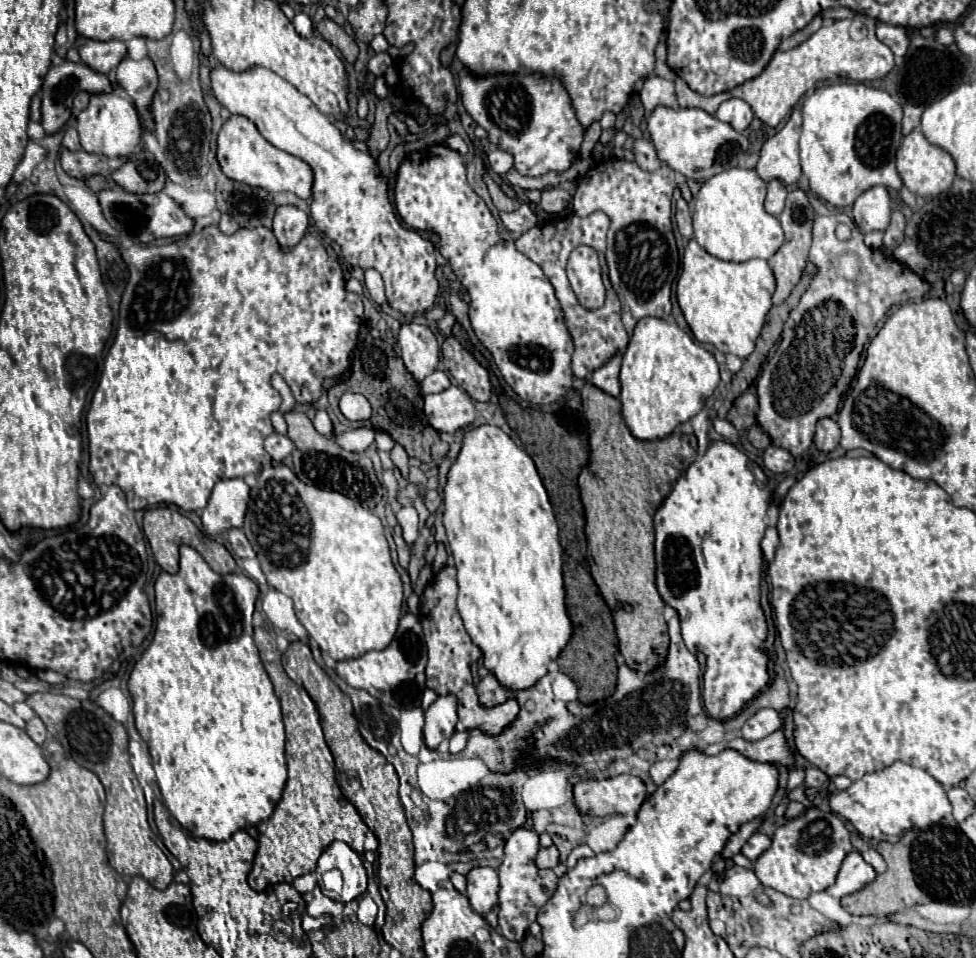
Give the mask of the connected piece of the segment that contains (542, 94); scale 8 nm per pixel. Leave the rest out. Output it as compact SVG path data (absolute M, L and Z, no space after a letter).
M467 70L461 72L461 100L469 116L487 130L489 140L501 150L509 152L515 158L515 170L523 176L543 176L547 172L565 172L571 168L579 146L583 142L583 126L575 118L575 110L571 106L571 98L567 90L555 78L541 78L539 74L501 74L501 76L485 76L477 78Z

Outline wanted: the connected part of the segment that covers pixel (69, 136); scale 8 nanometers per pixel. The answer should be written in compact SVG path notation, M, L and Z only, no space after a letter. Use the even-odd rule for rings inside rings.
M67 128L65 130L65 136L63 136L63 146L69 148L69 150L79 150L81 144L79 144L79 136L77 136L77 130L75 128Z

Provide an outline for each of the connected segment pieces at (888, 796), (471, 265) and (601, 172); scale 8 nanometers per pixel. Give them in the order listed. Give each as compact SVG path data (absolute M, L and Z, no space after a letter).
M895 762L889 768L865 774L861 780L853 782L851 788L831 794L829 804L831 810L847 818L863 838L887 842L899 842L907 830L923 830L951 814L951 802L943 786L925 770L905 762Z
M435 144L419 154L409 154L401 164L395 182L395 208L401 220L415 230L431 230L441 238L441 254L449 260L459 282L467 288L471 298L469 318L477 338L493 354L505 382L531 404L551 404L567 394L573 384L571 354L573 340L569 336L565 316L553 286L543 270L517 248L497 234L497 220L491 216L485 202L471 190L465 178L465 162L459 152Z
M609 160L579 180L573 196L577 216L589 216L595 210L611 218L607 236L607 264L611 284L621 300L621 320L627 334L645 316L667 320L671 316L671 286L679 272L679 254L671 228L671 196L675 190L675 172L663 164L655 172L641 170L635 162Z

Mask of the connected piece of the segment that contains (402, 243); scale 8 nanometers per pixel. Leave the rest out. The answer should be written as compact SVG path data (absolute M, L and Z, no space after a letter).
M215 66L211 70L211 88L213 96L221 106L225 106L231 114L241 114L247 116L257 130L263 134L267 142L277 146L279 150L285 150L301 160L305 160L313 174L315 174L315 184L313 184L313 200L311 200L311 216L321 232L325 232L333 242L341 246L343 258L351 266L361 266L363 270L375 268L385 284L385 298L387 304L403 314L415 314L433 308L435 298L437 298L437 278L435 278L435 248L429 240L421 238L415 230L405 228L399 224L397 214L391 206L389 200L389 186L387 178L381 172L381 166L377 164L377 158L371 156L369 152L357 150L349 140L343 138L343 134L333 126L333 122L317 110L317 106L301 94L295 86L291 86L287 80L277 76L275 72L255 66L243 72L233 72L225 66Z

